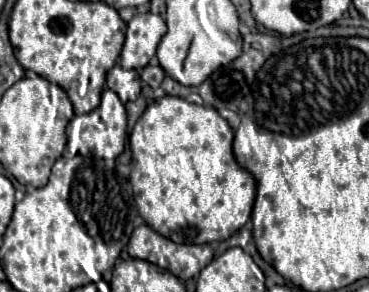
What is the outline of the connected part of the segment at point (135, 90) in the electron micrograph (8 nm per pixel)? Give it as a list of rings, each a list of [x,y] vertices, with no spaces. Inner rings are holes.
[[[117,63],[107,73],[107,87],[115,91],[123,103],[135,101],[141,93],[141,77],[137,71],[127,71]]]

